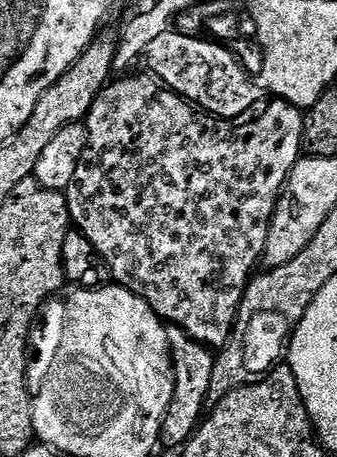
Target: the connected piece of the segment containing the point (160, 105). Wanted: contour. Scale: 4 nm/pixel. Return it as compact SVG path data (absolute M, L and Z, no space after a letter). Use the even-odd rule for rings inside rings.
M137 77L125 78L118 83L122 92L114 91L110 99L103 98L95 102L84 120L86 148L76 169L76 177L72 177L72 185L64 192L73 226L81 235L88 237L108 271L110 267L114 274L113 282L117 286L127 287L132 294L140 296L157 313L159 319L170 325L175 323L182 330L179 332L185 333L195 343L207 349L221 349L234 328L238 306L255 274L254 266L263 262L268 241L267 228L271 226L274 211L278 208L278 197L286 186L292 169L298 164L298 160L303 158L303 112L291 103L278 102L264 109L264 113L258 114L258 119L253 119L246 127L237 127L228 121L210 123L210 119L202 123L202 111L194 111L194 107L186 107L186 103L178 99L178 95L182 95L182 91L178 91L178 83L149 83ZM253 219L262 227L254 228Z

